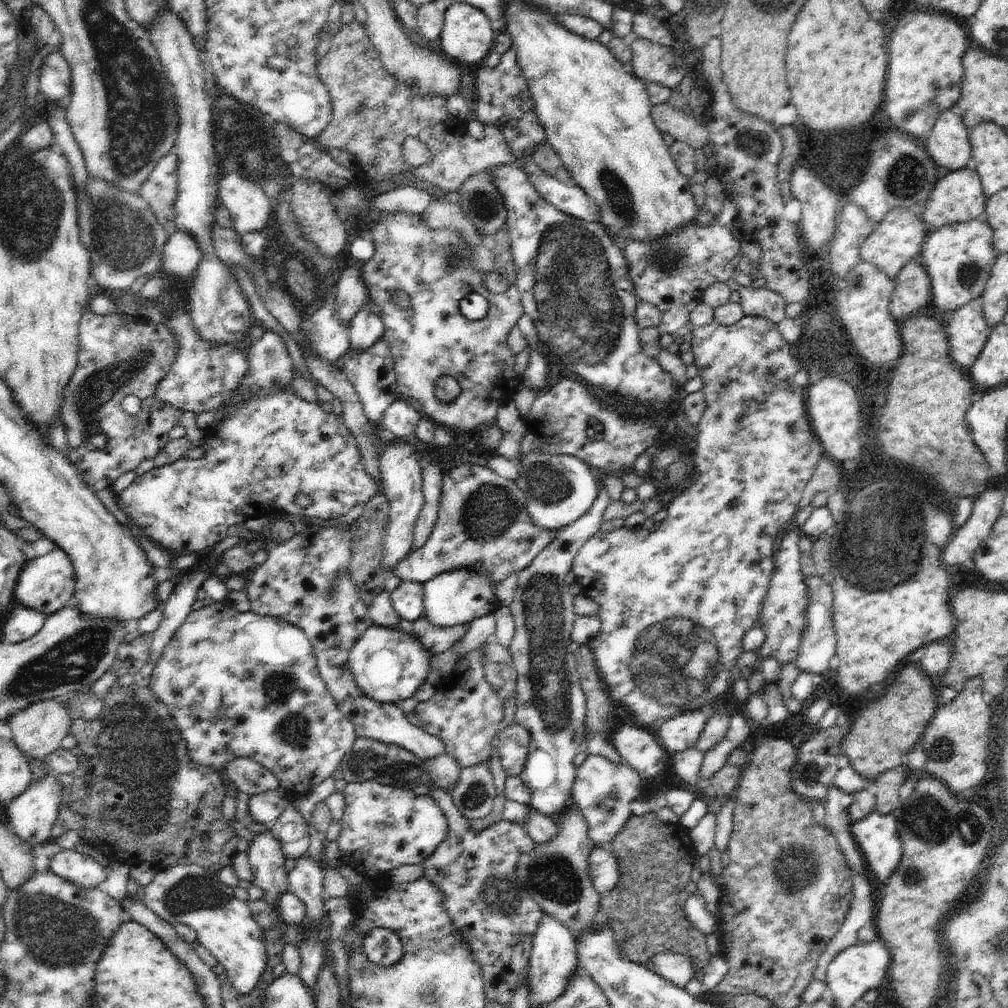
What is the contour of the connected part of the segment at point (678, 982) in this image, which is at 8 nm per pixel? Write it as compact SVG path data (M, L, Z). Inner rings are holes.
M663 952L663 954L657 954L655 958L651 958L651 962L645 964L645 968L659 974L661 978L667 978L669 982L673 982L679 988L683 988L695 976L693 962L687 954Z

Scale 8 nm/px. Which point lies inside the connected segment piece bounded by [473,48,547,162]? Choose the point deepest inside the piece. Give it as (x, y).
(502, 99)

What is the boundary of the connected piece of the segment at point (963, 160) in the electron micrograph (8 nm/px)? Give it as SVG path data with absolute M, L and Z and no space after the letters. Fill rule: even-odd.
M945 110L937 116L931 132L923 140L923 148L927 150L927 154L933 158L933 162L939 168L947 168L949 172L957 172L957 170L963 170L965 166L971 166L969 130L963 126L963 120L957 114L957 110Z

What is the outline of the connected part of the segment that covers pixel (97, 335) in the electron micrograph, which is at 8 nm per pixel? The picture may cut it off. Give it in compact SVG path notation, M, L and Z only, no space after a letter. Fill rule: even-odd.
M87 310L81 320L81 358L75 378L67 386L67 396L63 404L63 422L69 438L69 458L77 464L83 480L93 488L93 492L105 492L115 486L115 482L127 472L135 472L145 460L153 460L167 440L167 432L177 426L181 410L169 406L157 398L159 382L169 374L171 366L179 356L179 340L169 330L169 326L147 324L143 318L133 318L129 314L101 316ZM127 396L137 396L141 400L139 414L127 414L121 404Z

